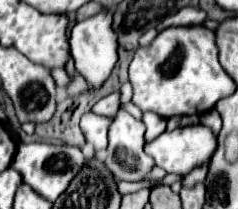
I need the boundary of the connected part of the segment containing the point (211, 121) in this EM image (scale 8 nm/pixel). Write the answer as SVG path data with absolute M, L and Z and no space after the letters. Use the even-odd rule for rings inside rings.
M214 108L208 110L208 112L204 112L204 114L200 114L200 122L202 122L204 126L212 128L216 135L218 135L222 127L222 119L218 116L218 112L216 112Z

